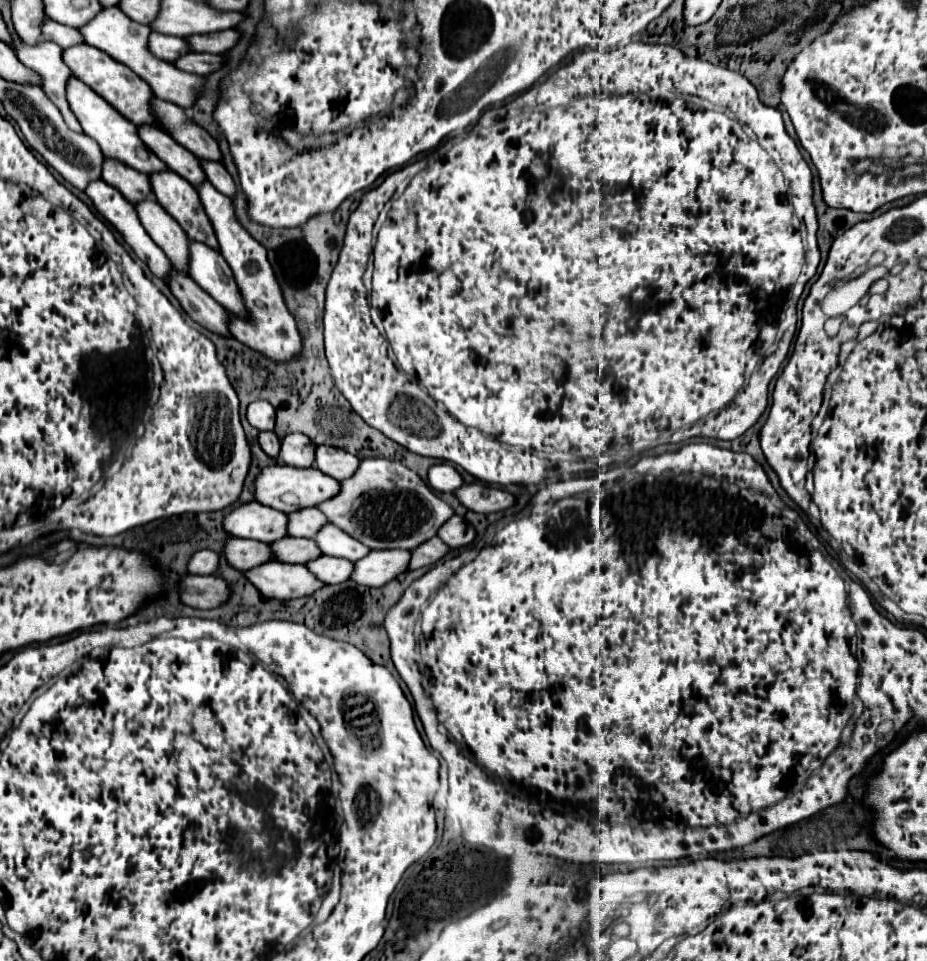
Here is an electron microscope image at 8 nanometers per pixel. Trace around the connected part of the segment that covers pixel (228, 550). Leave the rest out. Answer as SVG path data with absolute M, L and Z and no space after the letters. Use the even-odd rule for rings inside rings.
M229 538L225 542L225 556L227 562L241 572L267 564L269 560L275 560L269 544L257 540L245 540L245 538Z

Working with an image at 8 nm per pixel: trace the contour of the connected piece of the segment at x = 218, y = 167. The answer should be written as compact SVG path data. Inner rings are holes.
M201 162L201 166L205 168L205 174L207 174L207 180L225 196L233 198L237 194L237 186L231 178L231 174L223 168L223 164L219 162Z

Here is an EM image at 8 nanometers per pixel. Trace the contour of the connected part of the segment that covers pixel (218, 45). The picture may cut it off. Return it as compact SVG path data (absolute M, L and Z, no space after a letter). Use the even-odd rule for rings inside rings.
M223 30L213 34L195 34L189 36L189 46L193 52L211 52L211 54L223 54L229 52L241 38L239 30Z

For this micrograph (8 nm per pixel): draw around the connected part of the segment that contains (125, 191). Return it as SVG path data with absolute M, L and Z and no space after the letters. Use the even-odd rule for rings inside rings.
M105 158L103 180L109 186L117 188L125 196L125 200L129 200L131 204L135 204L137 200L145 200L145 196L153 196L153 190L149 188L149 176L135 172L129 166L125 168L125 164L117 160Z

